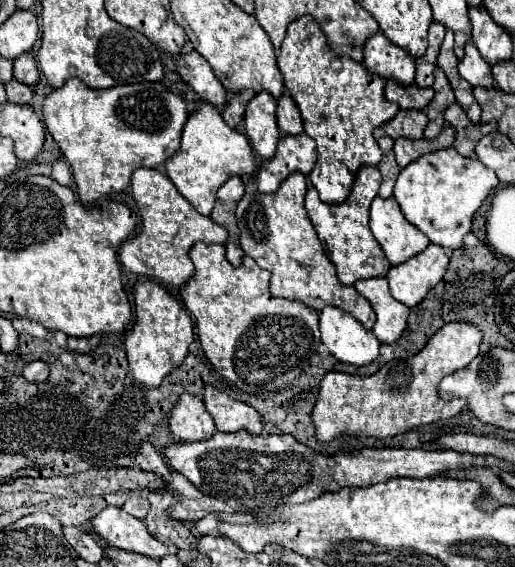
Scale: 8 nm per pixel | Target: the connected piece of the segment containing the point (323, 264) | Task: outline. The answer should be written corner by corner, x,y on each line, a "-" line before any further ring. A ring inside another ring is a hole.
290,174
276,194
246,194
238,202
238,228
240,244
246,256
254,258
260,268
272,272
270,292
278,298
298,300
316,312
326,306
336,306
352,314
366,330
374,326
374,310
366,298
362,298
354,286
338,282
332,262
322,250
318,234
304,208
306,178
302,174

